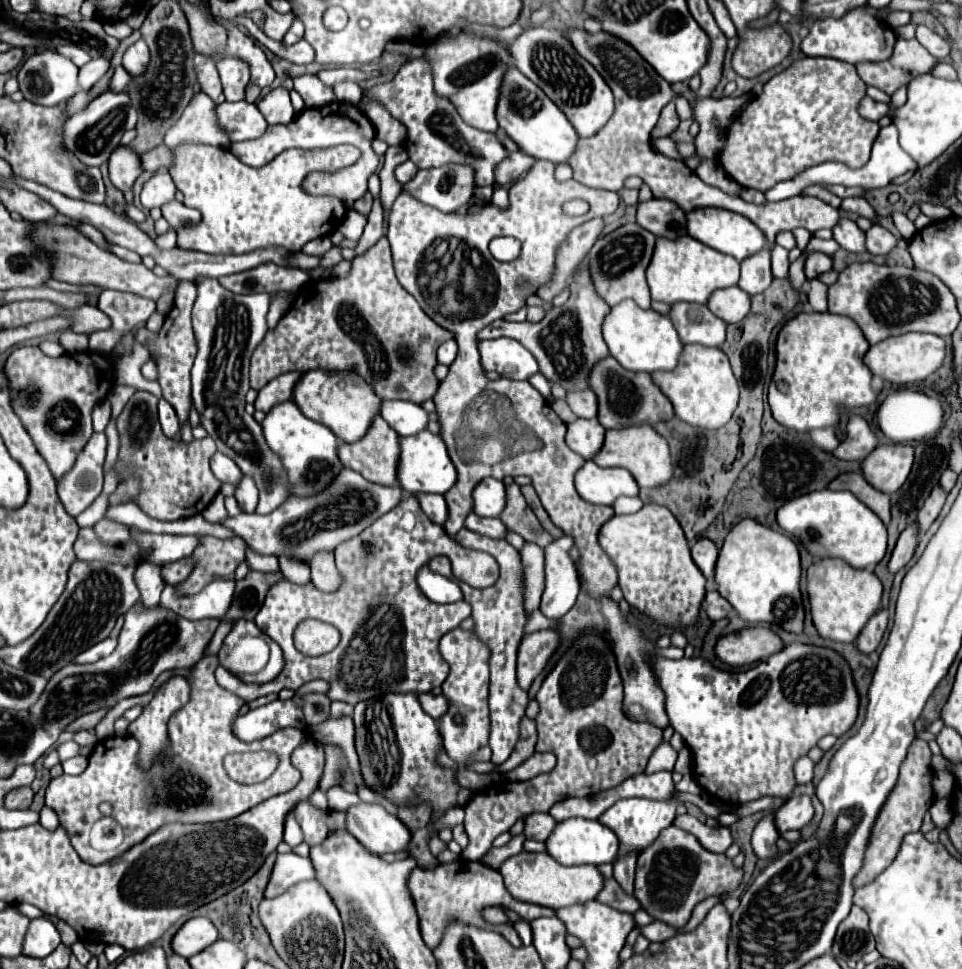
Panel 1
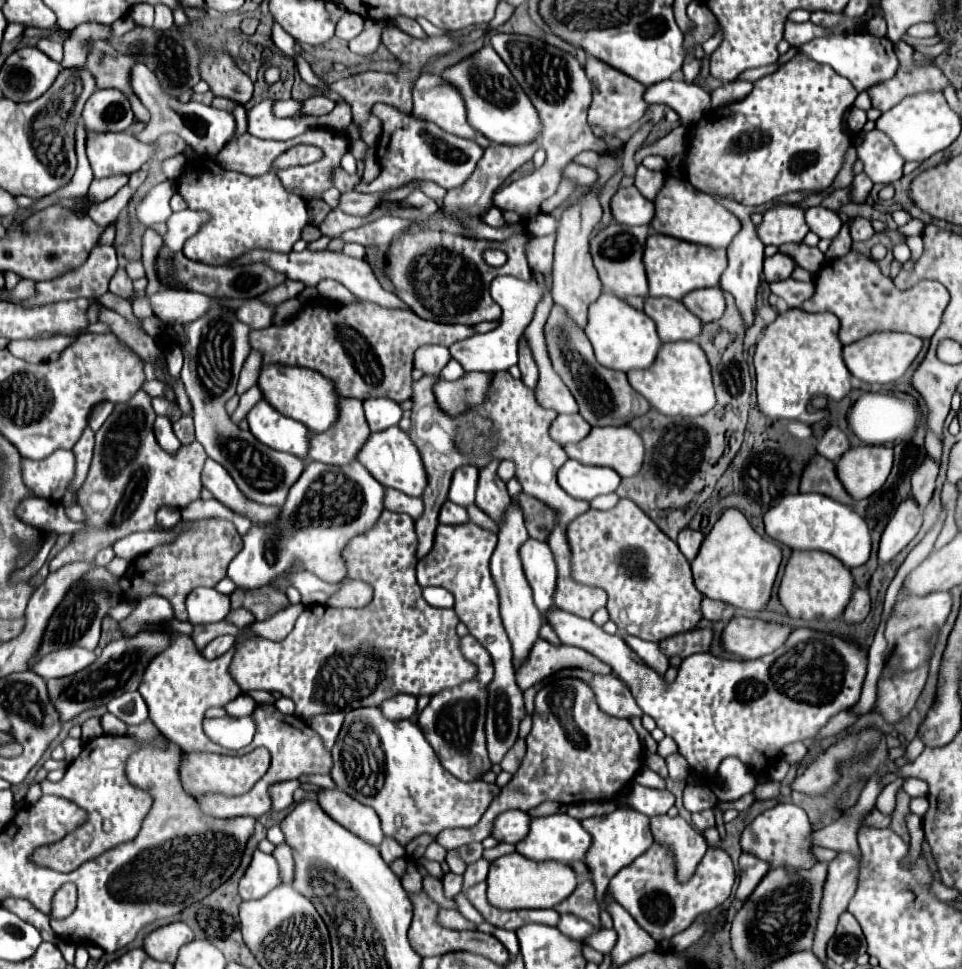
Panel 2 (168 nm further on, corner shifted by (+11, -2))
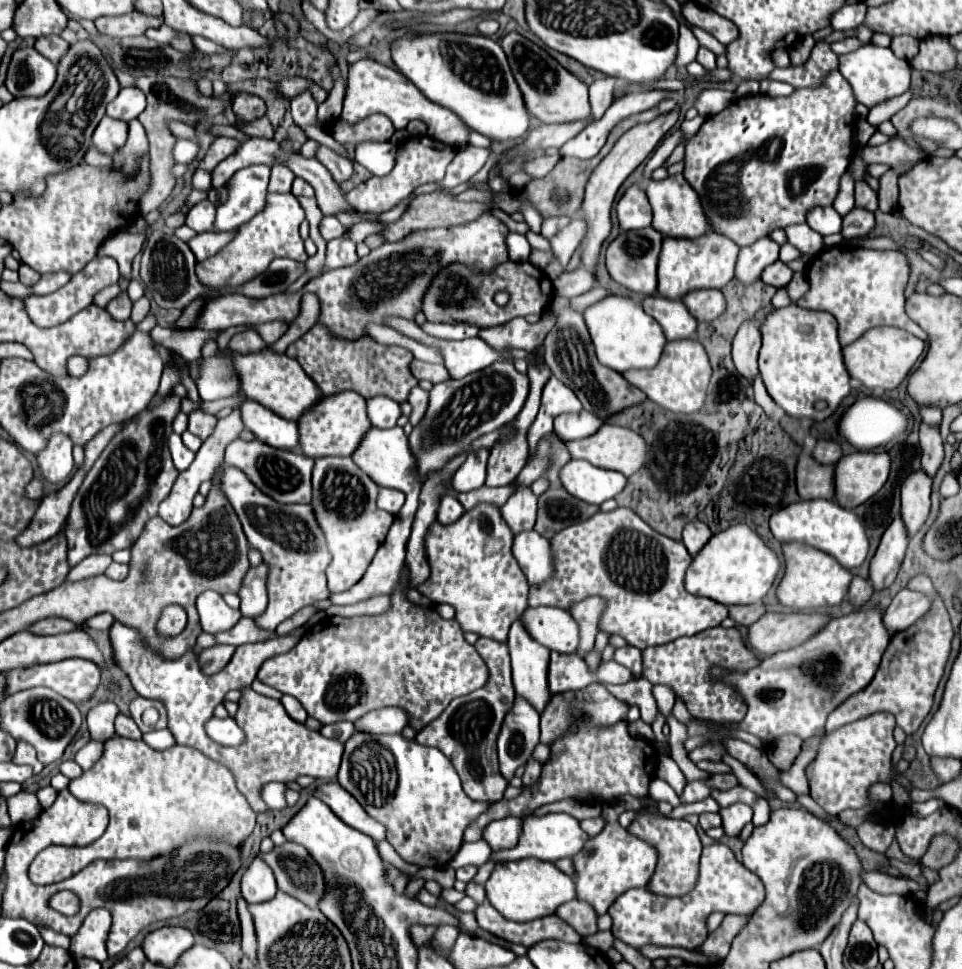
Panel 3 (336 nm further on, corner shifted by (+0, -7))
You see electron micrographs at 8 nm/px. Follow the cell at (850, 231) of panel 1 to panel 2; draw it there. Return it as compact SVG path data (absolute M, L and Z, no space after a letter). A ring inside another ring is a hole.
M809 207L805 211L805 217L809 229L821 239L833 239L841 229L841 219L837 217L837 213L825 207Z

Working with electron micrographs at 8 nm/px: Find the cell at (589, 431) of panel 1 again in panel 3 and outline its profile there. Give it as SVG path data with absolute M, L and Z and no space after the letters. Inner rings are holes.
M582 410L578 414L560 414L554 420L554 432L564 440L582 440L592 436L602 426L600 418L594 418L588 410Z

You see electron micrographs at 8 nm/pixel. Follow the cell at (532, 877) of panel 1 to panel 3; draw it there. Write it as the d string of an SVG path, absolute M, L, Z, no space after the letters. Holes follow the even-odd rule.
M534 858L498 864L498 870L494 870L494 874L488 878L484 888L486 888L486 896L490 904L504 918L518 920L518 922L528 922L540 916L554 914L560 904L576 898L576 886L570 876L566 876L554 864L534 860Z

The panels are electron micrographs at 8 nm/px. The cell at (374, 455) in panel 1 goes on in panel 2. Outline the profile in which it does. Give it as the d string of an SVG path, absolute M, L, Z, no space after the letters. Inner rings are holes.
M339 397L339 421L327 433L311 433L307 459L327 465L347 465L365 445L371 429L363 415L363 405L353 397Z

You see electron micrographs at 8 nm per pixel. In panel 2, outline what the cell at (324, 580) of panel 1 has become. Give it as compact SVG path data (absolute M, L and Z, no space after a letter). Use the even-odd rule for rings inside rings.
M355 579L355 581L347 581L341 587L341 591L329 599L327 605L331 605L331 607L363 607L371 601L371 597L373 597L371 585Z

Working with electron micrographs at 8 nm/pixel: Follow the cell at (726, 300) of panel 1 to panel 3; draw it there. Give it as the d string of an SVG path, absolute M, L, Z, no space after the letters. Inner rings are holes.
M696 290L694 294L686 294L682 302L698 322L712 322L726 310L726 298L720 290Z

